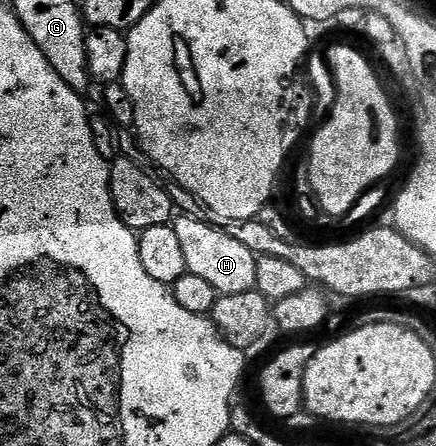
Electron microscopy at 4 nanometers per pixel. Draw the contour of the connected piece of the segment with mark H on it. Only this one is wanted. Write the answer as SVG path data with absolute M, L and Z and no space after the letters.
M181 215L173 220L172 225L176 229L176 237L184 252L187 272L208 281L208 285L212 285L212 289L216 289L219 296L255 290L258 256L247 246L230 237L221 226L213 227L202 219Z

